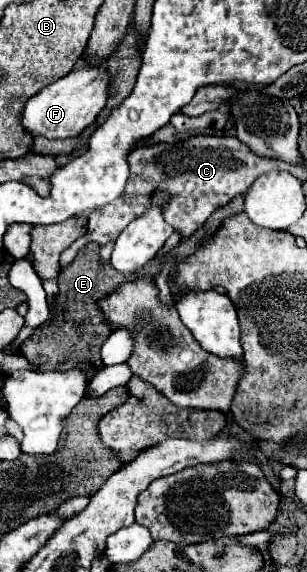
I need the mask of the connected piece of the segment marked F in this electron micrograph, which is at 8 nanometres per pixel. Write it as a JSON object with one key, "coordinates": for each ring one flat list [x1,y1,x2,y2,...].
{"coordinates":[[77,66,67,76,45,86,25,102,21,110,21,126,29,136,45,136,51,140,65,140,83,134,105,108,109,76,103,66]]}

